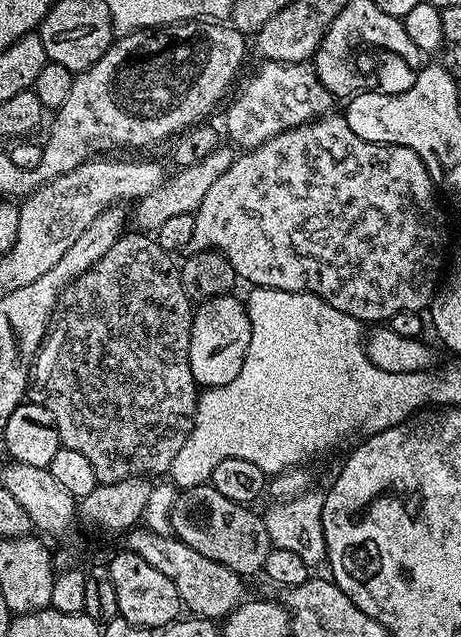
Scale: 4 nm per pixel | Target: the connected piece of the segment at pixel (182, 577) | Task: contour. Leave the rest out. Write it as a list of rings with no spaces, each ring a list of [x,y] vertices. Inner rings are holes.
[[[136,527],[126,534],[125,540],[127,540],[126,548],[130,552],[141,555],[145,563],[157,567],[157,571],[161,571],[161,575],[165,575],[165,579],[169,579],[173,587],[177,587],[182,608],[194,616],[222,619],[244,600],[244,578],[221,563],[213,563],[213,559],[205,559],[205,555],[193,551],[193,547],[180,541],[178,537],[157,534],[146,527]]]

